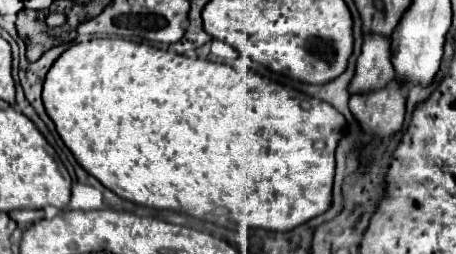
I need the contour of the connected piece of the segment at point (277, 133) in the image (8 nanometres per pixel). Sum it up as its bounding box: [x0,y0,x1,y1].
[42,38,346,232]

